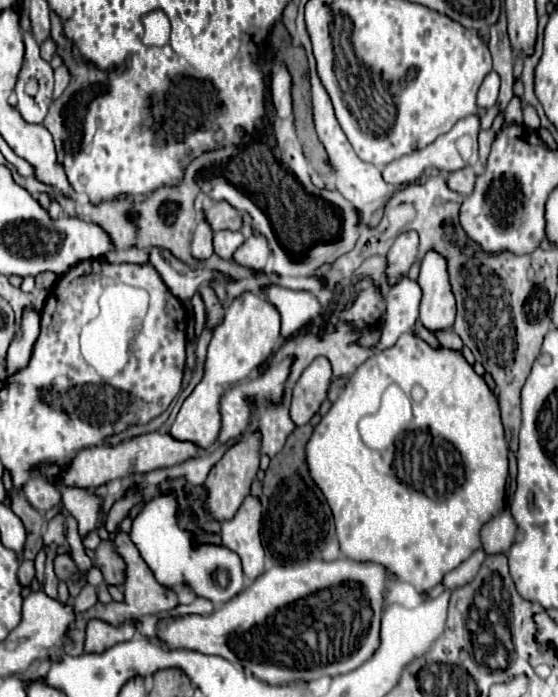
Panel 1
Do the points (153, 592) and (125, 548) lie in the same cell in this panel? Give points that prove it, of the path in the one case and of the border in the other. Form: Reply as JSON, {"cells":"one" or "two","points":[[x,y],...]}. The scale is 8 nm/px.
{"cells":"one","points":[[140,570]]}

